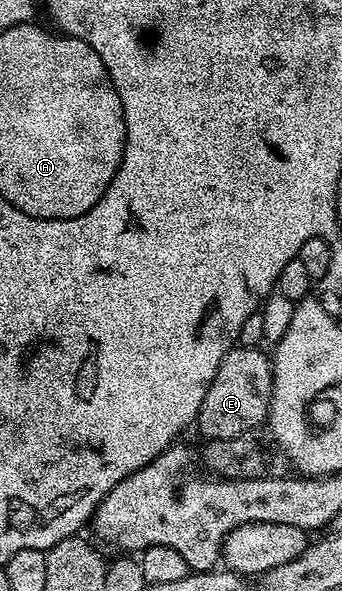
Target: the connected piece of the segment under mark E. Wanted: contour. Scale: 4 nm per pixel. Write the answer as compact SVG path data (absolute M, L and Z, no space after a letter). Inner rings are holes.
M234 346L219 362L219 370L203 398L203 406L199 410L195 421L195 428L205 435L206 441L217 439L238 438L240 435L247 435L257 430L257 427L264 425L269 419L269 403L273 393L273 365L270 357L262 353L262 349L244 348Z

